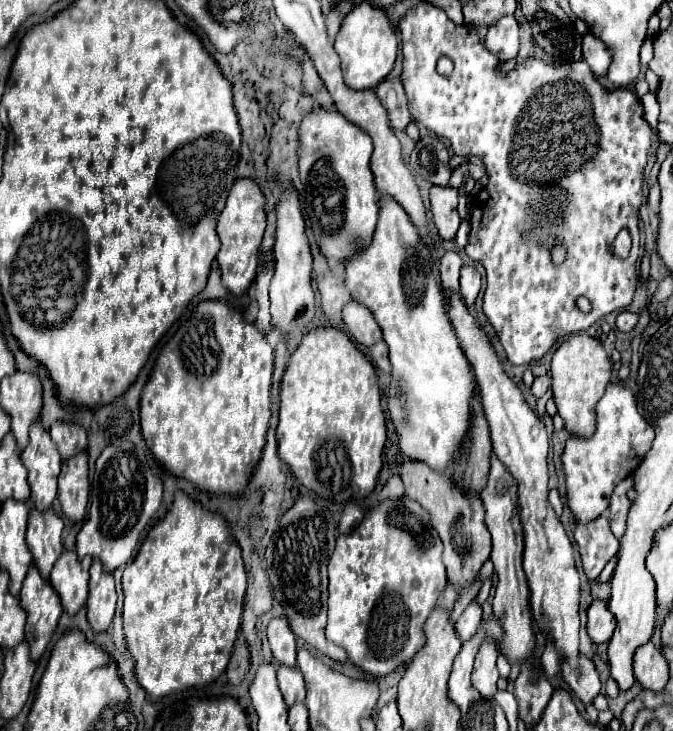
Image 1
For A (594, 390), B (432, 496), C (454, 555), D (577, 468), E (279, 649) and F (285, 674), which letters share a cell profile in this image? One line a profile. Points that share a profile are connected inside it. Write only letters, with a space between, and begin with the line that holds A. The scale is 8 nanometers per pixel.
A
B C
D
E
F

